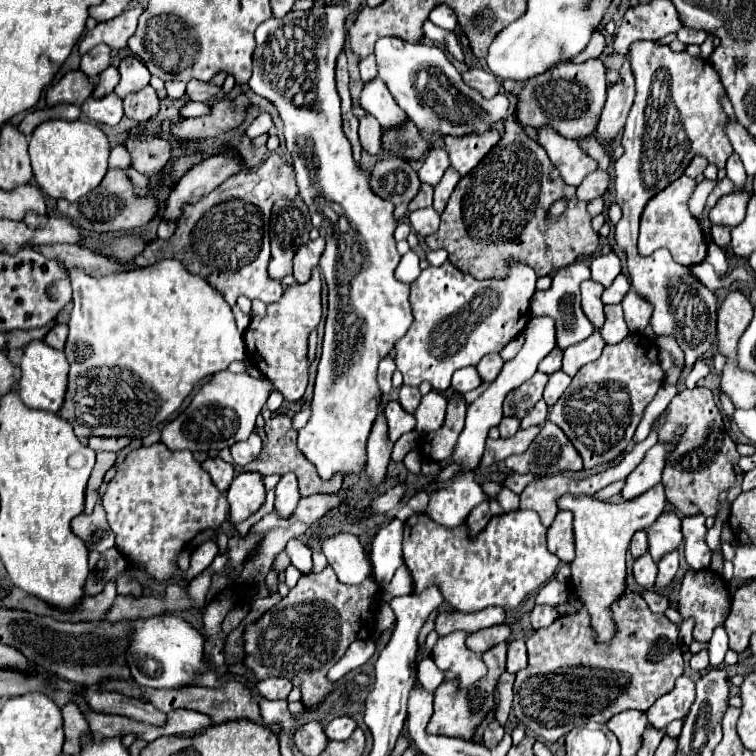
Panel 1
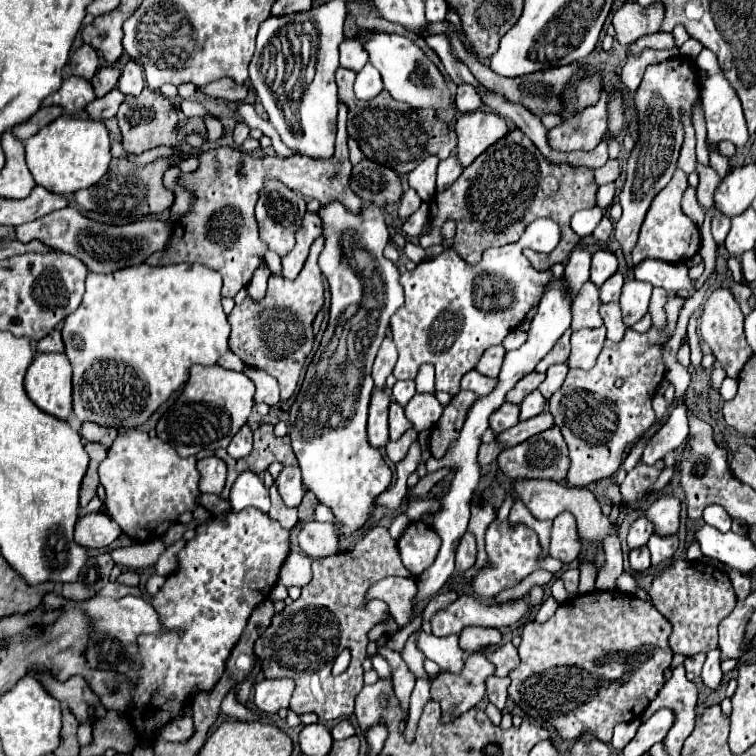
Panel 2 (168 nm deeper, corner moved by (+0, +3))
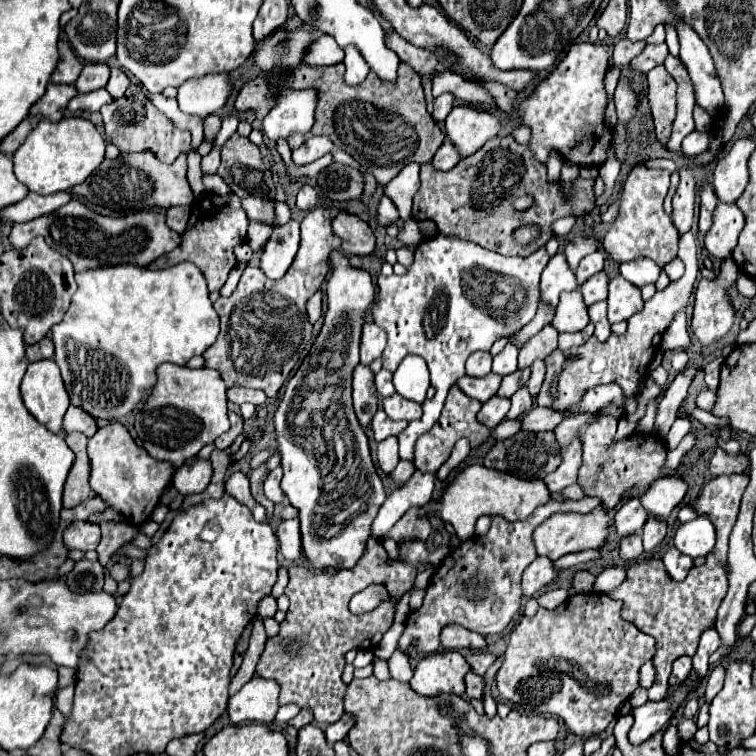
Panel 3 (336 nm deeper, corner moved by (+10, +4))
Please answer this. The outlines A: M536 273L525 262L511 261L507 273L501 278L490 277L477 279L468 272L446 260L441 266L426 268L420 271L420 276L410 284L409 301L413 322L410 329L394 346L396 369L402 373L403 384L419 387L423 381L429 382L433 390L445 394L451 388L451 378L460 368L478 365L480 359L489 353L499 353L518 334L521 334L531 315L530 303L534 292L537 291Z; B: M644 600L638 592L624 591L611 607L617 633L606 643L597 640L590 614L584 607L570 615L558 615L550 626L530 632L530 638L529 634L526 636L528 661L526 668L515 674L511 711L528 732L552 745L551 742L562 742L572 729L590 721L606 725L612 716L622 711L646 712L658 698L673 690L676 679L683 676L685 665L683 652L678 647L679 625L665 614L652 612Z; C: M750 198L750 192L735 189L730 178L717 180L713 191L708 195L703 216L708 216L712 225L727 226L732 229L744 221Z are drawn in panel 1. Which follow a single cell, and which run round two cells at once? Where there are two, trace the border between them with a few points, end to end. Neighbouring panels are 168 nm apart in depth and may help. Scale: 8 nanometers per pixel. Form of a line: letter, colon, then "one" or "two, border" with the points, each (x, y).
A: one
B: one
C: two, border (735, 189), (723, 195), (708, 211), (708, 215)

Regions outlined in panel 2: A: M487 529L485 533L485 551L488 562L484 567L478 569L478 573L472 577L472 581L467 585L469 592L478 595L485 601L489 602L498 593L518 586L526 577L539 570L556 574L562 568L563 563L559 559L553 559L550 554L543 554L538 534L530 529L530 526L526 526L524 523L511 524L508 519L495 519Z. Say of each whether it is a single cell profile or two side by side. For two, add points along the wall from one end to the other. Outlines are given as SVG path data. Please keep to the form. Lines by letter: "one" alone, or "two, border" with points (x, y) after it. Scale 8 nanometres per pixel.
A: one

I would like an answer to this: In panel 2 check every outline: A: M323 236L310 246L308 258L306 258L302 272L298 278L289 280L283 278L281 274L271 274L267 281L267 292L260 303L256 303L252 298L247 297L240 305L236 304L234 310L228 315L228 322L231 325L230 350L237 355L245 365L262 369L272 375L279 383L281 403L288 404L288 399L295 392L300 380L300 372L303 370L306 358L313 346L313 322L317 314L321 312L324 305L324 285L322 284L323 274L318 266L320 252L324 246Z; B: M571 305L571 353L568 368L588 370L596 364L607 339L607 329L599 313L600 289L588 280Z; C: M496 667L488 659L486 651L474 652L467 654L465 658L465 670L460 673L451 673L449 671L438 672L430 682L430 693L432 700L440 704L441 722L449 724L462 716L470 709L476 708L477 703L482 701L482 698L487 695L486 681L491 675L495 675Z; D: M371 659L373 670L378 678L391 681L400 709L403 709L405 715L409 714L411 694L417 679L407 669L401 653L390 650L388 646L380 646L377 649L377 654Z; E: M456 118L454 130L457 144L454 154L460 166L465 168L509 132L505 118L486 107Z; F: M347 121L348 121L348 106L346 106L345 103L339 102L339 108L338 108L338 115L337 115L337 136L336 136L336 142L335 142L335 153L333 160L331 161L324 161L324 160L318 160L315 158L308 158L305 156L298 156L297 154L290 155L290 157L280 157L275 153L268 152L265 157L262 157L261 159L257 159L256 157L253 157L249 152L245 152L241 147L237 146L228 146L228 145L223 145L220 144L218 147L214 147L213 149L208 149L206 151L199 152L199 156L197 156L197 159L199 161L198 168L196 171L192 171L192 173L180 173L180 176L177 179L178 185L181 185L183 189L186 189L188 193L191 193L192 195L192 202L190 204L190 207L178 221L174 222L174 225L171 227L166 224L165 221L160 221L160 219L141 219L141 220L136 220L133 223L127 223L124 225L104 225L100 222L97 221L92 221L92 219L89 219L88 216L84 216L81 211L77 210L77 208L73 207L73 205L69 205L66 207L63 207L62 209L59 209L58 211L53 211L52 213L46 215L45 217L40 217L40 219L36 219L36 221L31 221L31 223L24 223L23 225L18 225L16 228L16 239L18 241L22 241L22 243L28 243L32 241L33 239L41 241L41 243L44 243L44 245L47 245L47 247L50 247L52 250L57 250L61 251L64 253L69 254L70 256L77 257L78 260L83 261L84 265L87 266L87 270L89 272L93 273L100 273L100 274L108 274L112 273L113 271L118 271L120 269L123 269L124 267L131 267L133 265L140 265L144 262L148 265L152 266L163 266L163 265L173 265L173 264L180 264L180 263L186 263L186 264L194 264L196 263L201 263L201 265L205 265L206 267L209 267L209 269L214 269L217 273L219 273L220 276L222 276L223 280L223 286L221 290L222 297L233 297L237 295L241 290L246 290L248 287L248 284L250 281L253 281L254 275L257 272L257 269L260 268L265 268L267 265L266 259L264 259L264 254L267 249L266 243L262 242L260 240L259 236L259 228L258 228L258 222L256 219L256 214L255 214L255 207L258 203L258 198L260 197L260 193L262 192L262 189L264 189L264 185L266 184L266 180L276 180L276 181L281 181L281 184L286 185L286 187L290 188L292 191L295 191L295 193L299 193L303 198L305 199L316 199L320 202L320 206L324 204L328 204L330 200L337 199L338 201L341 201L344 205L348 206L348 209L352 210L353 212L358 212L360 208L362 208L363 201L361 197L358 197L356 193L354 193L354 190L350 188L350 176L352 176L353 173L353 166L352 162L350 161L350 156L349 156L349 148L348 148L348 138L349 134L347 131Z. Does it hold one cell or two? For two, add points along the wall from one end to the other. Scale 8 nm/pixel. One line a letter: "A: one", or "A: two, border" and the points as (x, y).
A: one
B: two, border (602, 326), (579, 328), (571, 332)
C: one
D: two, border (377, 654), (381, 654), (391, 667), (391, 682)
E: one
F: two, border (172, 227), (165, 247), (151, 254), (146, 261)

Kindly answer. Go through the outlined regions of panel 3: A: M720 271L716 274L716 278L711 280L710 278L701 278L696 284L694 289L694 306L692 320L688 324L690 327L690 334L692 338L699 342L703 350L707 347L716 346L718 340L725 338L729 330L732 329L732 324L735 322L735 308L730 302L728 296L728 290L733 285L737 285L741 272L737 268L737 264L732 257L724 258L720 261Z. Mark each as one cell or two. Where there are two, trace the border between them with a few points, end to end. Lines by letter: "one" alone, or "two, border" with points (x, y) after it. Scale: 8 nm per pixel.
A: one

